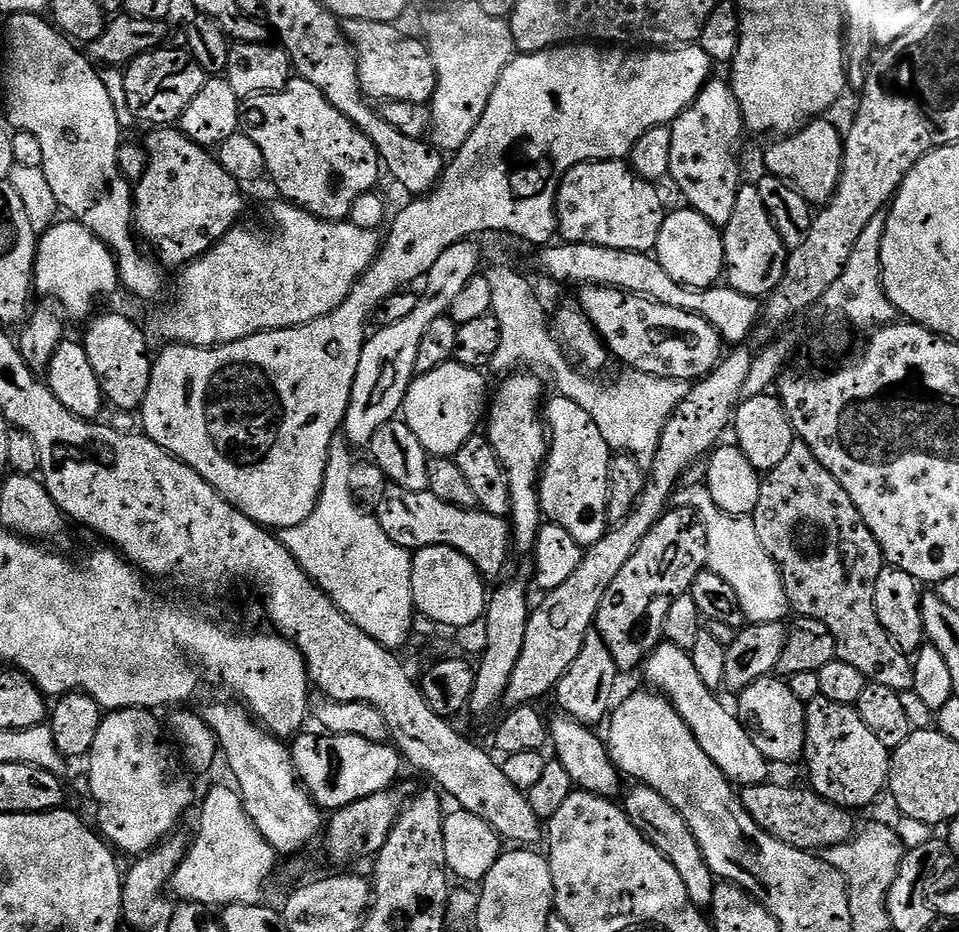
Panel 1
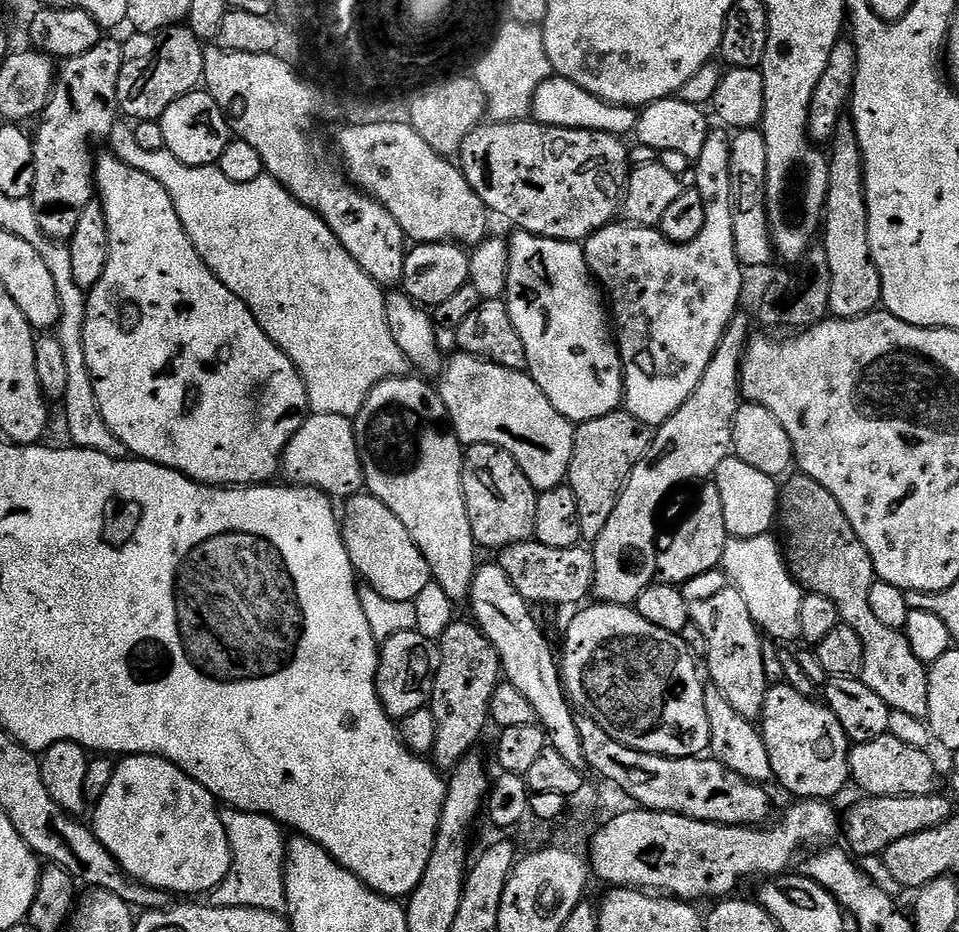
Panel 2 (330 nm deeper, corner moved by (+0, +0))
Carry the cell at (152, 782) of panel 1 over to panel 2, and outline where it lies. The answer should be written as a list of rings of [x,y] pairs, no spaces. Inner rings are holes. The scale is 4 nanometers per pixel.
[[[160,756],[123,757],[116,764],[106,794],[95,801],[91,812],[90,827],[98,842],[137,884],[196,898],[199,892],[211,894],[230,874],[232,851],[216,797],[169,760]]]

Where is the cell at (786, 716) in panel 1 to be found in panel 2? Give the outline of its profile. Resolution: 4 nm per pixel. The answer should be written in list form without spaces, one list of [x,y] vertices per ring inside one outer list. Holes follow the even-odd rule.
[[[720,570],[698,574],[698,578],[682,586],[682,591],[692,615],[691,623],[700,631],[708,647],[707,679],[726,694],[726,702],[730,702],[742,718],[759,721],[764,715],[764,703],[770,687],[766,666],[762,662],[762,650],[766,644],[760,629],[750,618],[750,610],[746,610],[742,594],[738,594],[732,581]]]

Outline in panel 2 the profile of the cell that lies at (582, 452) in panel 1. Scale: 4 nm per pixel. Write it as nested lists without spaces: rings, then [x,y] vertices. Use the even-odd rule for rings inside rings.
[[[465,352],[456,354],[452,361],[442,368],[444,381],[438,384],[442,402],[448,411],[450,427],[456,433],[461,445],[493,444],[506,450],[518,462],[522,474],[535,486],[537,493],[551,488],[561,487],[568,479],[570,458],[574,454],[574,438],[576,428],[571,420],[567,420],[542,394],[542,390],[534,383],[527,371],[510,370],[501,364],[489,360],[479,360]]]

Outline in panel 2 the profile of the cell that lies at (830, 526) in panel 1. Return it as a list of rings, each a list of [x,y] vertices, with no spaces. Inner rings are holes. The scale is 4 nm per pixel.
[[[803,474],[795,475],[789,475],[778,492],[778,528],[784,531],[782,544],[786,549],[789,572],[800,583],[801,588],[814,594],[822,594],[822,598],[830,598],[830,602],[838,606],[841,621],[850,626],[850,630],[854,630],[858,638],[862,638],[866,662],[859,677],[864,684],[870,686],[870,690],[874,690],[874,694],[878,694],[878,698],[882,698],[882,702],[886,702],[886,706],[893,712],[911,714],[919,720],[925,719],[928,714],[928,668],[911,650],[910,642],[901,629],[878,622],[877,616],[874,615],[874,609],[870,607],[870,586],[876,583],[877,579],[866,546],[862,546],[858,534],[854,534],[854,526],[850,526],[846,514],[842,514],[842,506],[838,506],[834,494],[830,494],[826,486],[818,486],[814,478]]]

